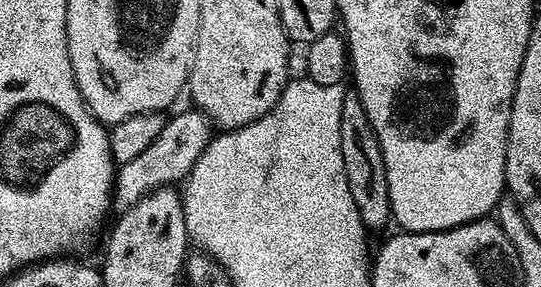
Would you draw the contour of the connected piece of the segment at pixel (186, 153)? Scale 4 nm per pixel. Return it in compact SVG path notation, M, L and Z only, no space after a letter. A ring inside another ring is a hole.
M188 107L185 113L177 117L169 116L165 120L162 131L142 155L130 159L130 163L119 166L112 187L112 205L117 210L123 211L134 207L138 199L146 194L153 193L155 189L175 186L187 178L188 173L198 163L202 151L207 147L214 136L214 126L205 113L195 107ZM177 181L177 183L175 182Z

